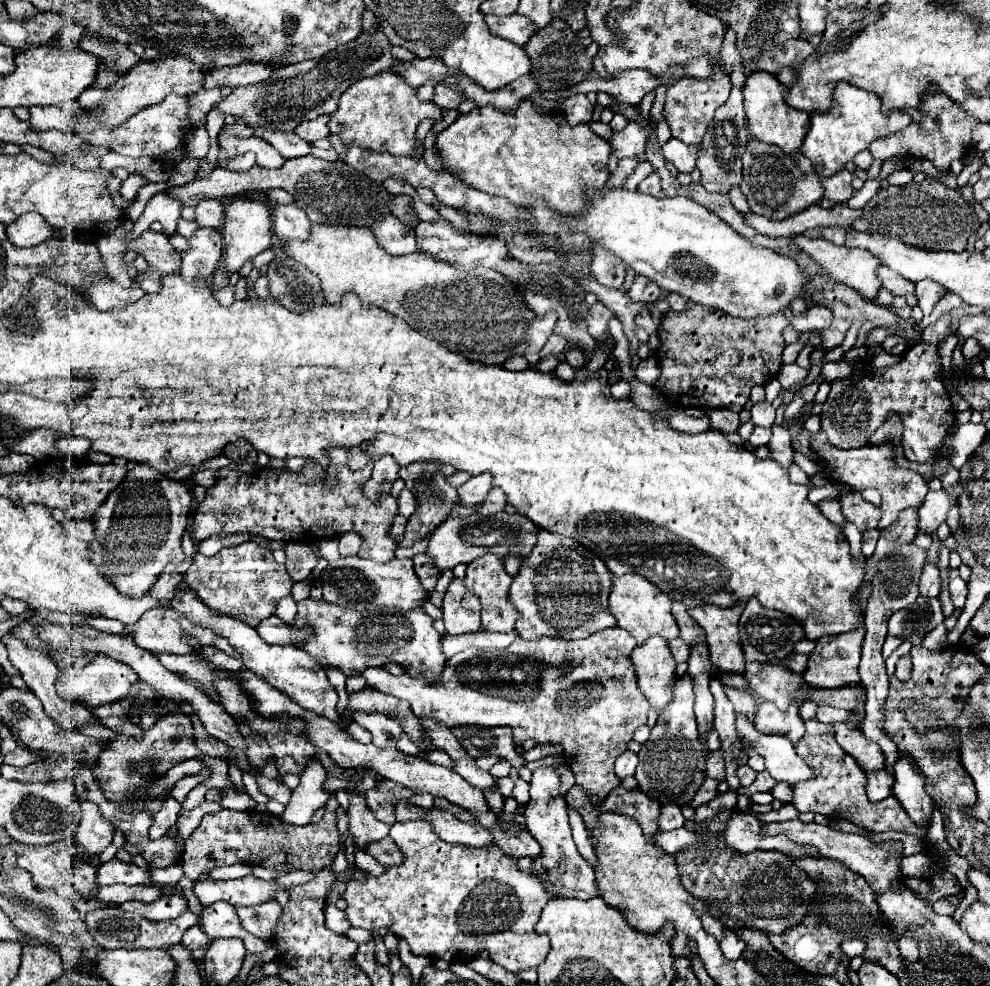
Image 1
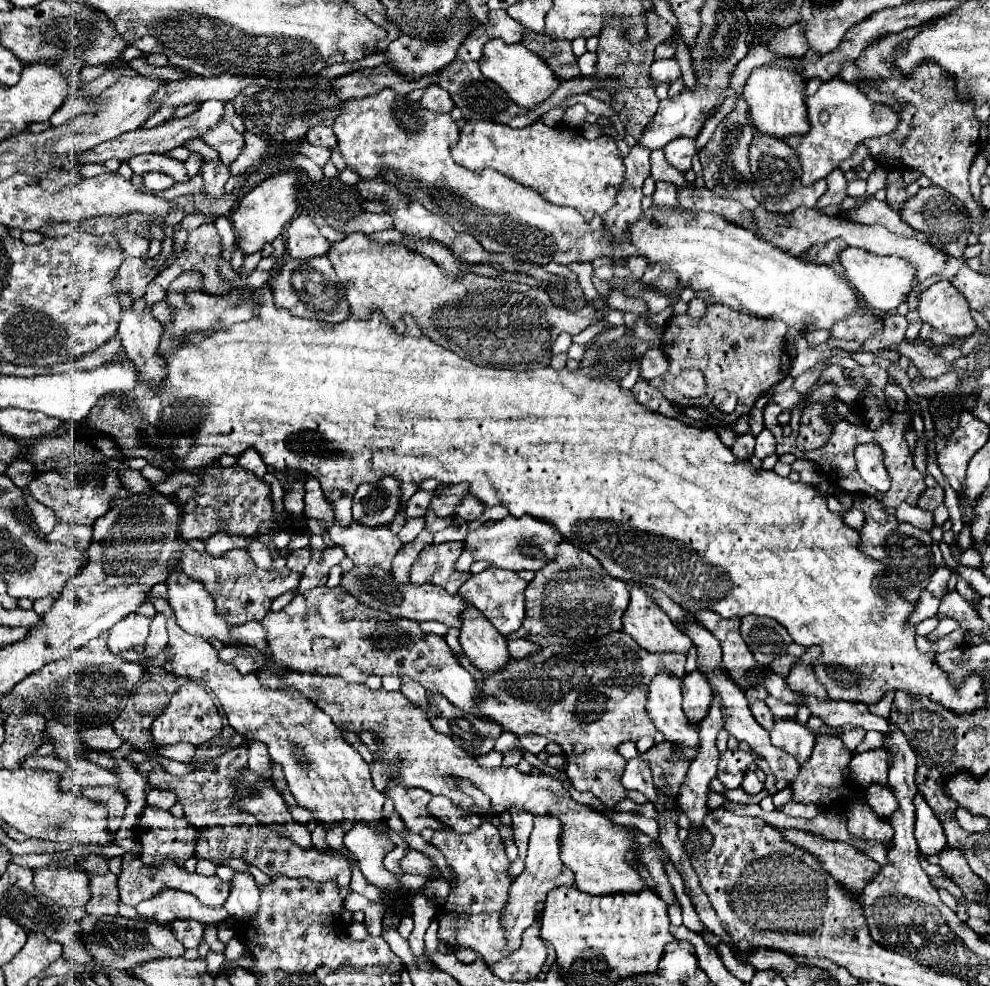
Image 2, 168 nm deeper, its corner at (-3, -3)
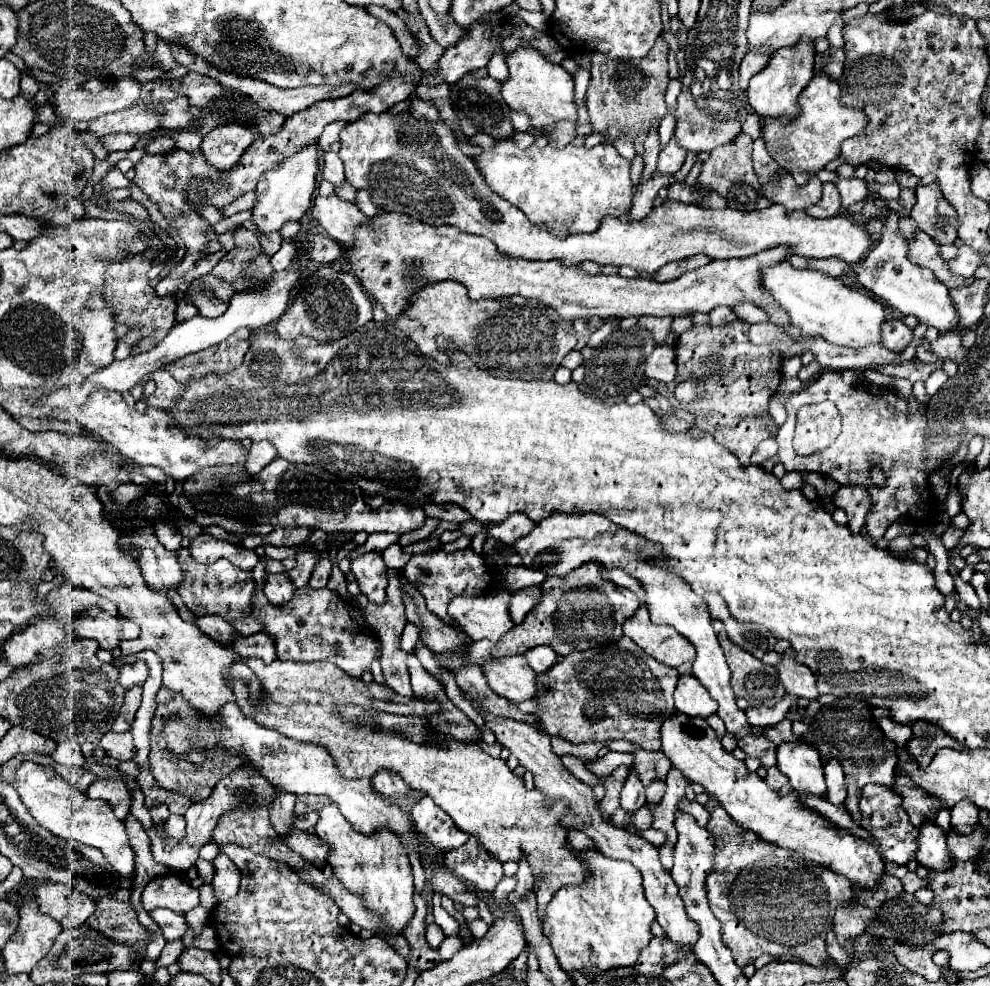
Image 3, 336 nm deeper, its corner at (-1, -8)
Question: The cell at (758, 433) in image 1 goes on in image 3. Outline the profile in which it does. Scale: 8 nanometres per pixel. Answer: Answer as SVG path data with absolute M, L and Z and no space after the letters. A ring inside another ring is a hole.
M768 438L768 440L764 440L764 442L754 450L750 462L756 464L756 466L762 466L762 464L764 464L768 458L772 458L776 452L778 452L776 440L774 440L774 438Z

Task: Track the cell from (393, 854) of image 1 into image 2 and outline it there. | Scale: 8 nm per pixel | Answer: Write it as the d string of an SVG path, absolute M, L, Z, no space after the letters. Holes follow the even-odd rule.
M410 849L400 861L398 861L400 869L404 873L414 873L414 875L422 875L422 877L432 877L432 865L428 861L426 855L422 855L420 851Z

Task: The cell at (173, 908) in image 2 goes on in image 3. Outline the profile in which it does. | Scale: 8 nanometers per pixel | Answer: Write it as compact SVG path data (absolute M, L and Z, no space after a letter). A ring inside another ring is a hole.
M168 868L162 876L150 880L142 892L144 910L150 908L168 908L178 914L186 914L194 906L200 904L198 890L188 882L182 882L182 872L176 868Z

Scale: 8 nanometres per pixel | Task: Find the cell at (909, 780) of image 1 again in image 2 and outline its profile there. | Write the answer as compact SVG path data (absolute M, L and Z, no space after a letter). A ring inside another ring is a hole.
M920 793L914 797L916 807L916 841L922 851L922 855L938 855L946 847L946 837L942 831L942 825L938 823L934 811L930 811L930 805L922 799Z

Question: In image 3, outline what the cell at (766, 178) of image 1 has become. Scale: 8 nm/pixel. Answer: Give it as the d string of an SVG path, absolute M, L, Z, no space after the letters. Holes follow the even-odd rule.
M762 138L754 142L754 170L764 186L764 196L768 196L770 202L780 204L786 208L786 212L808 208L816 204L822 196L822 182L818 176L812 176L804 186L798 186L790 172L784 172L772 156L768 156L766 144Z

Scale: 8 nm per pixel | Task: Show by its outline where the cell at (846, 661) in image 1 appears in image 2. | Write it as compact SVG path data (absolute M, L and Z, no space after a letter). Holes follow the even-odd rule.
M802 661L794 663L790 675L786 677L786 683L792 691L806 691L806 695L814 695L818 699L830 699L828 691L822 687L822 683L816 677L816 671L812 665L806 665Z

